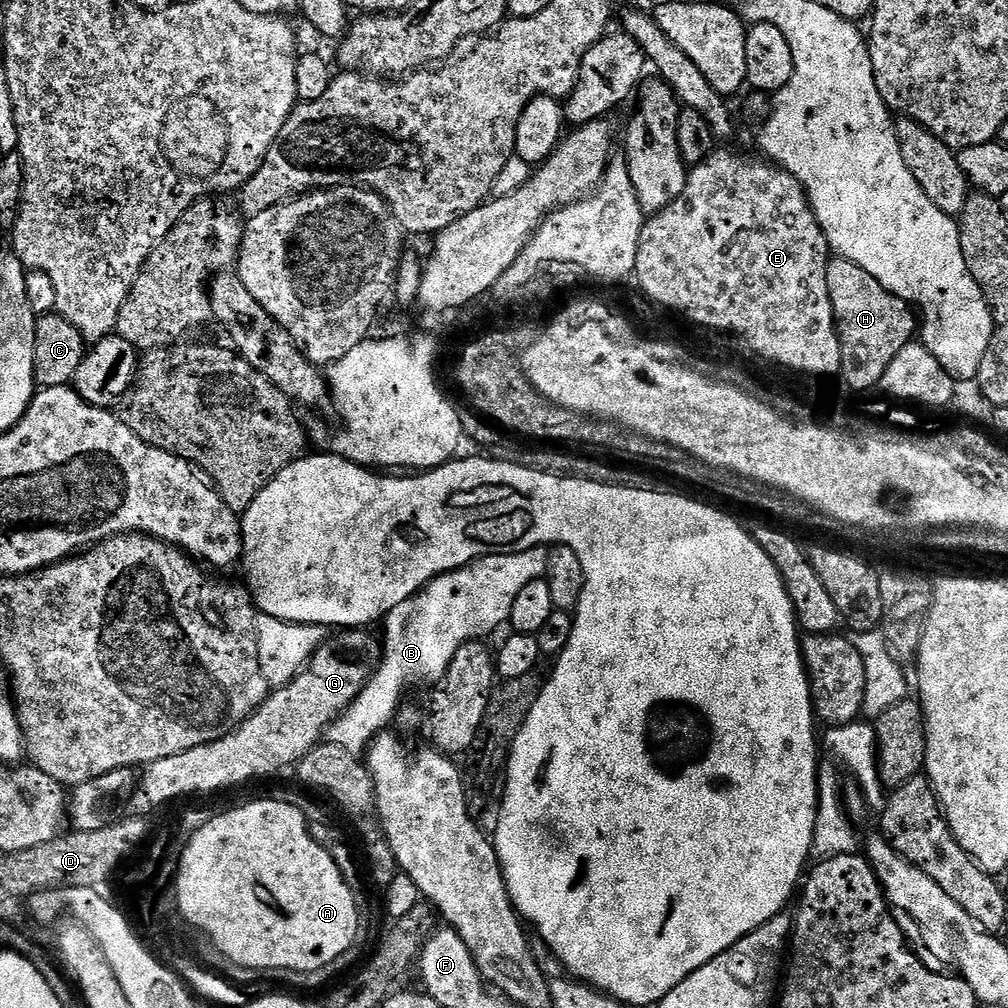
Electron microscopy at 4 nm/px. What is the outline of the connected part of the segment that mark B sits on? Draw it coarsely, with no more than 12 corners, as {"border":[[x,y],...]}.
{"border":[[547,547],[434,577],[375,672],[328,727],[363,753],[412,683],[436,684],[463,644],[505,627],[544,579]]}

